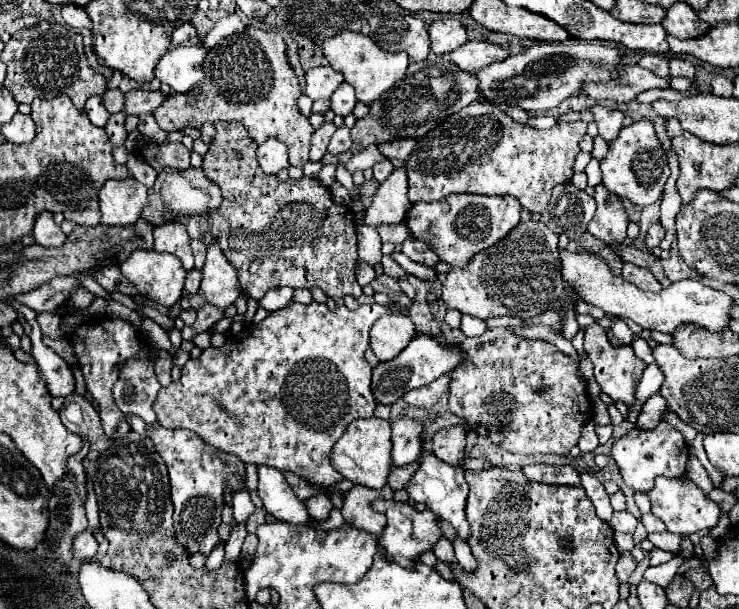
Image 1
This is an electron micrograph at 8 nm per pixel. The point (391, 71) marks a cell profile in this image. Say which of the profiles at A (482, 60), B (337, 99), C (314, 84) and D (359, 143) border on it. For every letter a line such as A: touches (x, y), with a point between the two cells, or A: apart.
A: apart
B: touches (353, 89)
C: touches (336, 70)
D: touches (392, 85)

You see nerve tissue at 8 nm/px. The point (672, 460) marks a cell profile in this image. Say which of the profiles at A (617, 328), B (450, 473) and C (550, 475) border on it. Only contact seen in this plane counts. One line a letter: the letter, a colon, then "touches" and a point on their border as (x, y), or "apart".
A: apart
B: apart
C: apart

